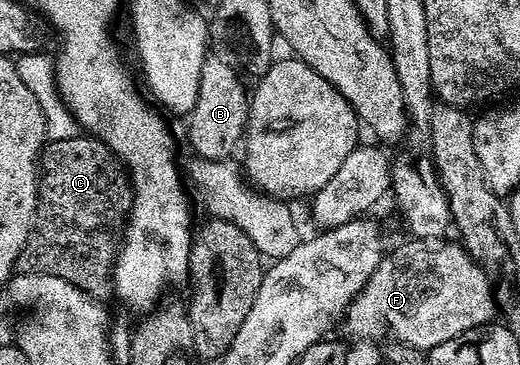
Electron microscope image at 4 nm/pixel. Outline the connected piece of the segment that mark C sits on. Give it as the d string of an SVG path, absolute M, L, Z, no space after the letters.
M79 136L47 141L42 147L38 176L38 219L26 247L20 252L17 269L24 274L40 272L44 276L60 276L68 284L76 284L85 294L106 300L112 294L114 262L122 249L131 201L132 183L127 171L101 138Z

